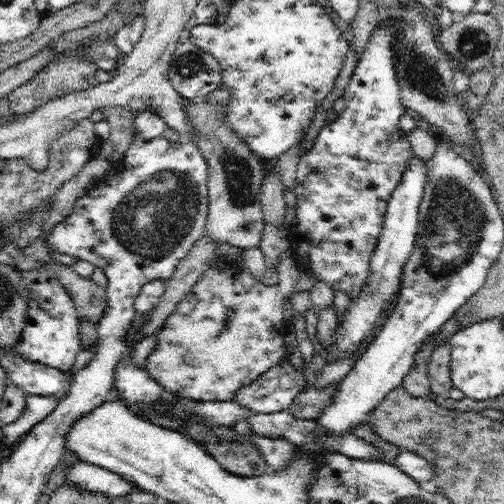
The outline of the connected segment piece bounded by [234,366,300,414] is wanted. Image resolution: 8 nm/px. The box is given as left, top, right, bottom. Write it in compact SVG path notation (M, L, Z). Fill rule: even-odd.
M274 366L256 381L244 386L234 396L236 403L257 413L273 413L287 410L300 388L292 386L290 390L280 388L282 366Z

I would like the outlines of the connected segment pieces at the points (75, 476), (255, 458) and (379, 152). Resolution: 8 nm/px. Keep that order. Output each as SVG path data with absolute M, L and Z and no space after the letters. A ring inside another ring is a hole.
M82 460L66 470L66 485L112 498L126 496L136 487L132 480Z
M208 442L204 445L228 472L241 477L257 477L268 472L266 459L250 442Z
M378 22L378 24L376 24L374 32L370 34L370 42L368 42L368 46L364 48L364 52L359 55L354 74L352 74L352 78L350 78L346 90L344 90L343 98L346 101L346 108L338 114L337 119L332 122L327 121L326 124L322 126L320 134L318 134L316 140L314 140L314 146L312 146L309 151L302 154L297 166L296 186L294 186L293 190L297 198L297 226L294 230L299 231L300 237L304 237L304 241L302 241L303 250L296 254L296 258L300 261L302 270L311 268L318 281L330 283L330 287L334 289L334 292L344 291L344 293L348 294L350 297L360 294L360 290L367 285L367 280L371 271L371 256L374 249L377 247L380 231L383 229L388 201L390 200L392 190L398 186L398 182L400 182L404 170L408 168L408 160L412 158L413 154L408 137L398 125L400 116L406 113L407 109L401 104L402 98L400 95L400 85L397 81L394 53L392 50L394 39L395 28L393 28L391 24L388 24L388 26L383 22Z

